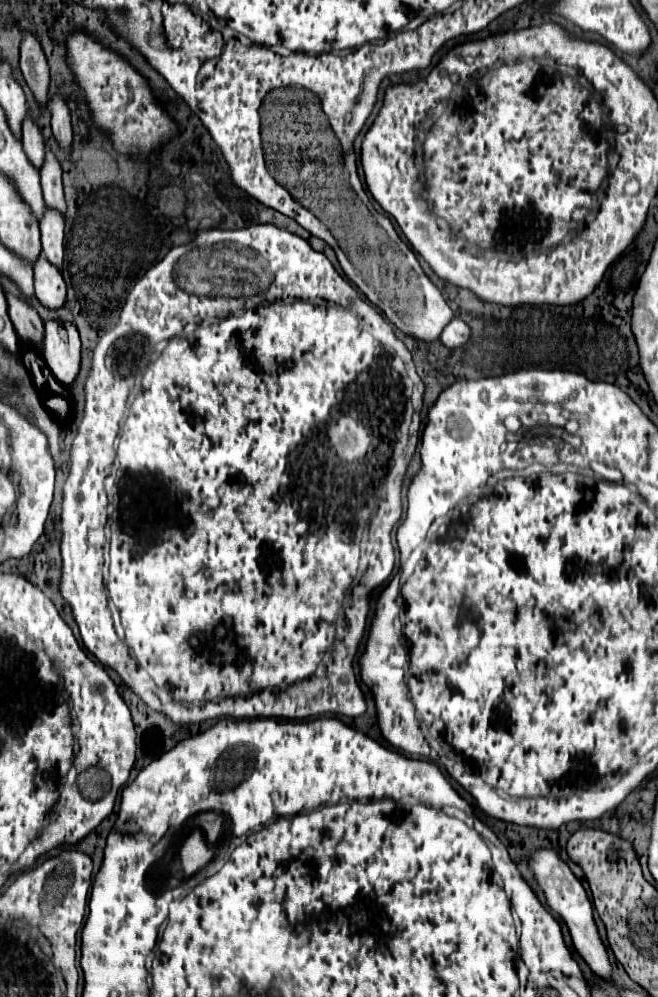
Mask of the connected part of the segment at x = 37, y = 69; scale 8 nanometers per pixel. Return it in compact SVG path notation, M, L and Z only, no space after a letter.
M27 32L21 42L21 72L27 86L33 90L37 102L47 102L47 88L49 88L49 66L43 54L39 40Z

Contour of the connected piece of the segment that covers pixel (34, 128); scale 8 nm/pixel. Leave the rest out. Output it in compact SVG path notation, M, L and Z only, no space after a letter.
M29 114L23 120L21 136L23 136L23 146L25 146L29 160L35 164L35 168L41 168L41 164L43 164L41 160L43 160L43 154L45 154L45 142L43 142L39 126L35 124L35 120Z

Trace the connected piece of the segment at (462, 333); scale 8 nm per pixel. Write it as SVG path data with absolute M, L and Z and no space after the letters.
M453 318L453 320L445 326L445 330L441 332L439 340L441 340L447 348L457 348L457 346L461 346L461 344L465 344L465 342L469 340L469 334L471 334L469 326L467 326L461 318Z

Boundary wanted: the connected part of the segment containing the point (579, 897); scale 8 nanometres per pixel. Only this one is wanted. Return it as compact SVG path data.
M537 848L537 850L531 850L529 856L527 856L527 864L529 864L529 870L533 872L533 878L535 882L539 884L539 888L543 890L545 894L545 902L547 906L557 912L561 916L561 920L567 924L569 928L569 934L573 938L573 946L575 950L581 954L581 958L589 964L589 968L601 976L601 978L609 978L611 976L611 964L609 964L609 958L607 958L607 952L605 952L605 946L599 938L599 932L597 932L597 926L593 922L593 908L591 908L591 902L587 898L587 892L585 888L581 886L581 882L575 878L575 874L569 870L569 866L559 858L559 854L555 850L549 850L549 848Z

